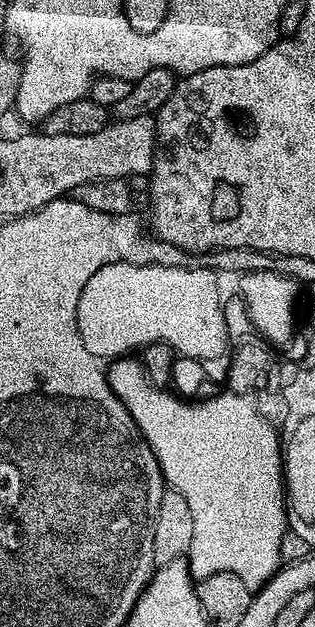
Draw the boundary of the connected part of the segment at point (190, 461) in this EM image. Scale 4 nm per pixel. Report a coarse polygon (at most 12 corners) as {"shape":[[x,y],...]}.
{"shape":[[107,383],[189,506],[192,579],[259,590],[288,533],[254,395],[179,406]]}

